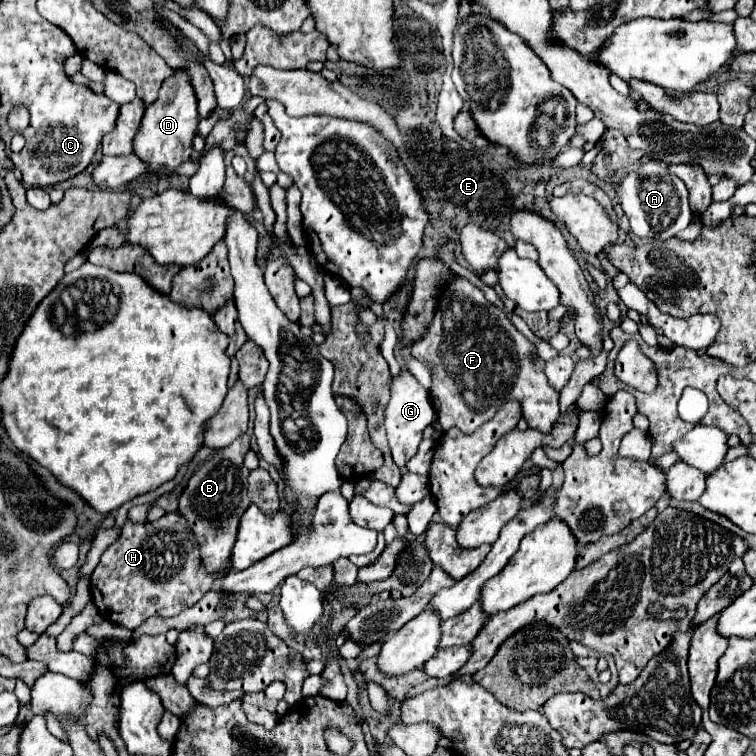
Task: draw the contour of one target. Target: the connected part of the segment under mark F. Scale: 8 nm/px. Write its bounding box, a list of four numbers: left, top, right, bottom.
[411,277,561,435]

